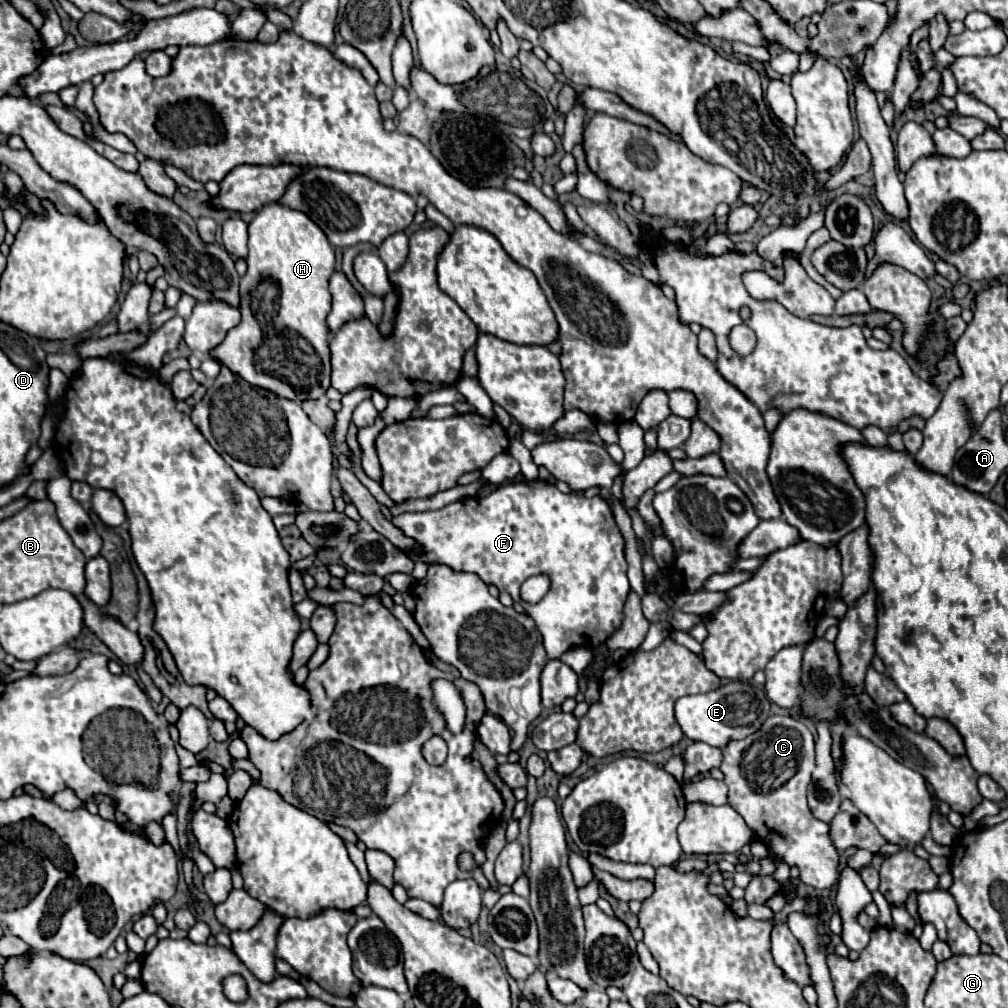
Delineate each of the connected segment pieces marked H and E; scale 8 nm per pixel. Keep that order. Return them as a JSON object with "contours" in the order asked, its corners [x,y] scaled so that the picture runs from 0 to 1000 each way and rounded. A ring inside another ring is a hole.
{"contours":[[[[279,200],[263,202],[253,210],[253,216],[247,220],[247,254],[245,254],[245,272],[239,278],[239,313],[241,319],[227,327],[223,339],[211,347],[211,353],[227,363],[233,371],[243,375],[247,381],[271,387],[281,395],[299,399],[303,395],[316,395],[326,385],[326,345],[322,323],[322,313],[328,308],[328,292],[324,288],[326,274],[332,268],[332,250],[322,230],[303,212],[291,208]],[[279,284],[279,288],[277,288]],[[261,313],[267,313],[269,329],[281,325],[297,329],[305,341],[311,345],[311,359],[316,361],[318,377],[314,383],[309,383],[303,391],[295,389],[285,377],[275,375],[267,369],[261,369],[253,363],[253,347],[259,341],[257,319]]],[[[723,677],[719,681],[713,681],[711,685],[689,688],[689,690],[678,690],[670,696],[670,714],[674,716],[678,728],[686,734],[695,734],[703,740],[717,742],[723,734],[739,732],[753,724],[753,720],[763,710],[763,694],[757,687],[757,683],[749,683],[751,679],[745,677]]]]}

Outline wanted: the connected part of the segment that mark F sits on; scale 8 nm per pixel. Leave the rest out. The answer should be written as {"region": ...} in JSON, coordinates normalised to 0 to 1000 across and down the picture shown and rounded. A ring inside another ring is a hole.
{"region":[[[539,476],[507,478],[495,482],[479,494],[459,494],[443,500],[438,506],[402,508],[390,512],[390,520],[422,542],[422,550],[418,550],[418,554],[406,550],[410,556],[420,556],[424,560],[441,560],[449,565],[469,567],[481,579],[489,579],[497,587],[507,589],[507,593],[515,597],[531,615],[539,631],[539,641],[545,655],[555,653],[559,647],[572,641],[590,643],[600,637],[616,619],[618,599],[624,589],[620,534],[608,514],[608,508],[604,506],[604,500],[594,492],[582,494],[572,492],[570,488],[559,490],[553,482]],[[533,569],[545,571],[547,583],[537,597],[523,599],[515,593],[515,581],[523,573]]]}

